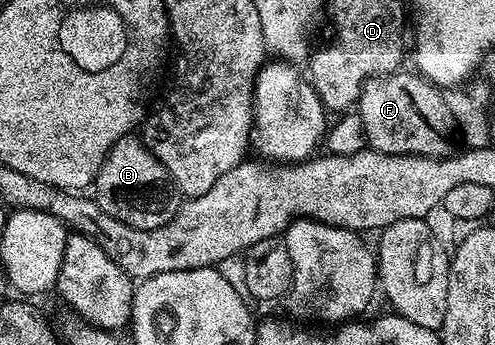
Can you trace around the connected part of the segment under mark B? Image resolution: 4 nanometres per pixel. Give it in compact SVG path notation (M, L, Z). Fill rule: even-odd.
M137 134L124 136L115 142L99 170L96 188L95 199L104 212L139 230L163 227L171 222L171 218L175 218L183 203L183 197L177 191L177 184L169 176L168 170Z

